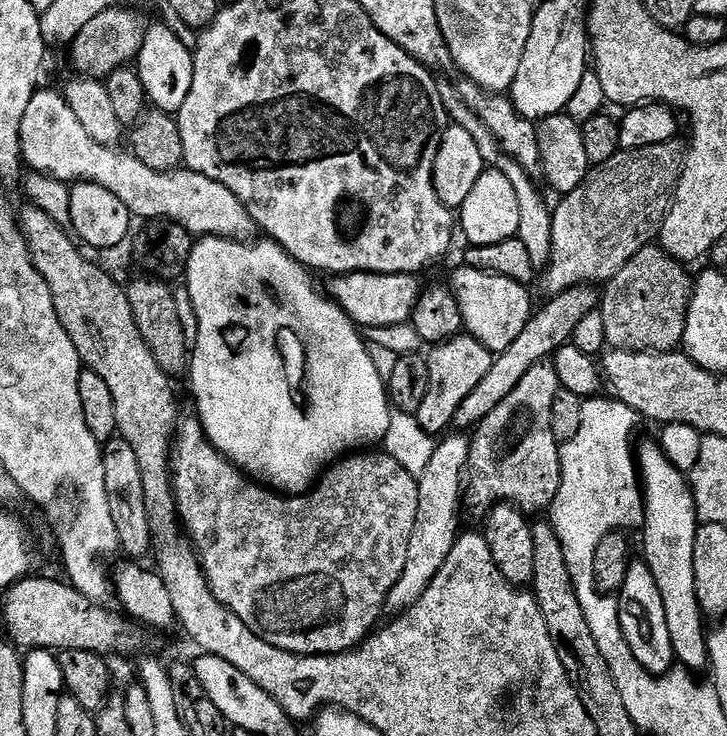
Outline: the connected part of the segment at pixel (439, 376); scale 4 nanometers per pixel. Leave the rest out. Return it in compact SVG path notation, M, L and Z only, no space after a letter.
M467 334L453 336L451 340L435 345L431 349L432 353L427 353L428 369L430 370L430 387L426 389L426 398L422 406L418 406L415 418L434 437L447 433L453 427L458 406L490 374L494 354L478 338Z

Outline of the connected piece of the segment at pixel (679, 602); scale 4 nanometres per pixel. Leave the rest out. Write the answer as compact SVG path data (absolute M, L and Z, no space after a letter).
M659 443L639 445L638 448L638 480L642 485L642 518L644 514L644 553L642 559L650 566L650 574L654 574L654 582L658 582L658 591L662 594L662 606L666 606L666 630L670 630L672 655L683 667L693 673L709 667L708 637L706 635L706 617L700 610L698 594L694 590L694 538L698 521L696 507L692 497L692 485L689 477L680 472L666 458Z

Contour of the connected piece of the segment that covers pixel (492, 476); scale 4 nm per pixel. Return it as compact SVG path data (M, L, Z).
M545 362L538 366L530 366L526 378L522 378L522 382L518 382L518 386L514 386L514 390L510 390L510 394L506 398L502 398L502 402L498 402L498 406L494 406L494 410L490 410L490 414L486 414L486 418L481 424L475 425L474 431L470 436L468 446L468 466L466 469L466 504L472 508L481 508L487 510L493 508L496 504L515 504L521 512L525 514L540 514L543 510L551 509L552 504L556 500L556 495L560 489L560 445L561 441L554 438L554 430L550 426L550 406L554 406L554 394L558 394L560 389L560 379L556 373L556 365L552 362Z

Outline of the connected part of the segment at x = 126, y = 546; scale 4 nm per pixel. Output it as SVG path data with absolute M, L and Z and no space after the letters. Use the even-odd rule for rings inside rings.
M113 438L103 441L104 461L102 470L106 470L106 502L110 502L110 518L118 530L120 547L128 558L140 558L153 551L154 537L150 518L146 510L146 490L142 490L142 469L138 467L138 458L130 442Z

